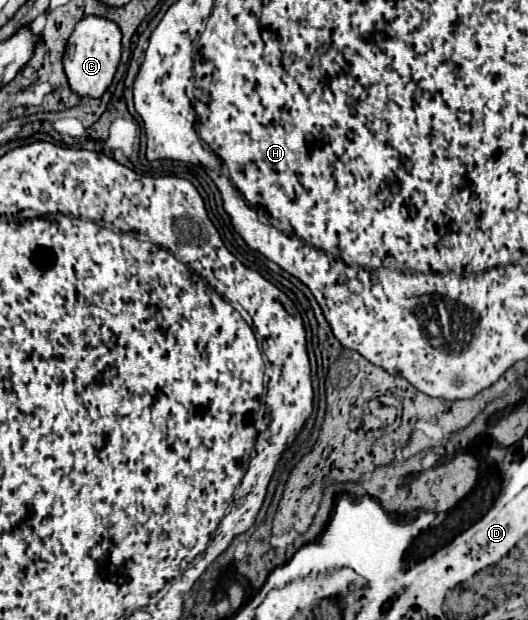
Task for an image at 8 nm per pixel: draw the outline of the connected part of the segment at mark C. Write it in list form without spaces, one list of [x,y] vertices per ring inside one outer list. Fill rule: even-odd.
[[[86,16],[76,24],[76,28],[68,40],[66,54],[64,54],[64,70],[66,70],[70,88],[78,96],[100,98],[106,92],[106,88],[112,84],[114,72],[120,62],[120,54],[122,54],[120,40],[122,40],[120,26],[108,18]]]

